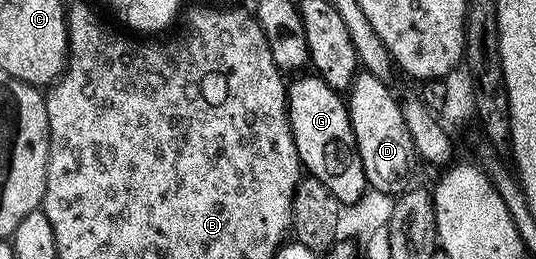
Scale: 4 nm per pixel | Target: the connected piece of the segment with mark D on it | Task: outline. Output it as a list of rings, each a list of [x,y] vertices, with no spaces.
[[[361,71],[346,94],[346,104],[369,186],[378,192],[399,195],[409,188],[418,158],[414,139],[410,139],[410,127],[406,127],[406,119],[402,115],[402,104],[398,97],[396,101],[388,88],[389,82]]]

